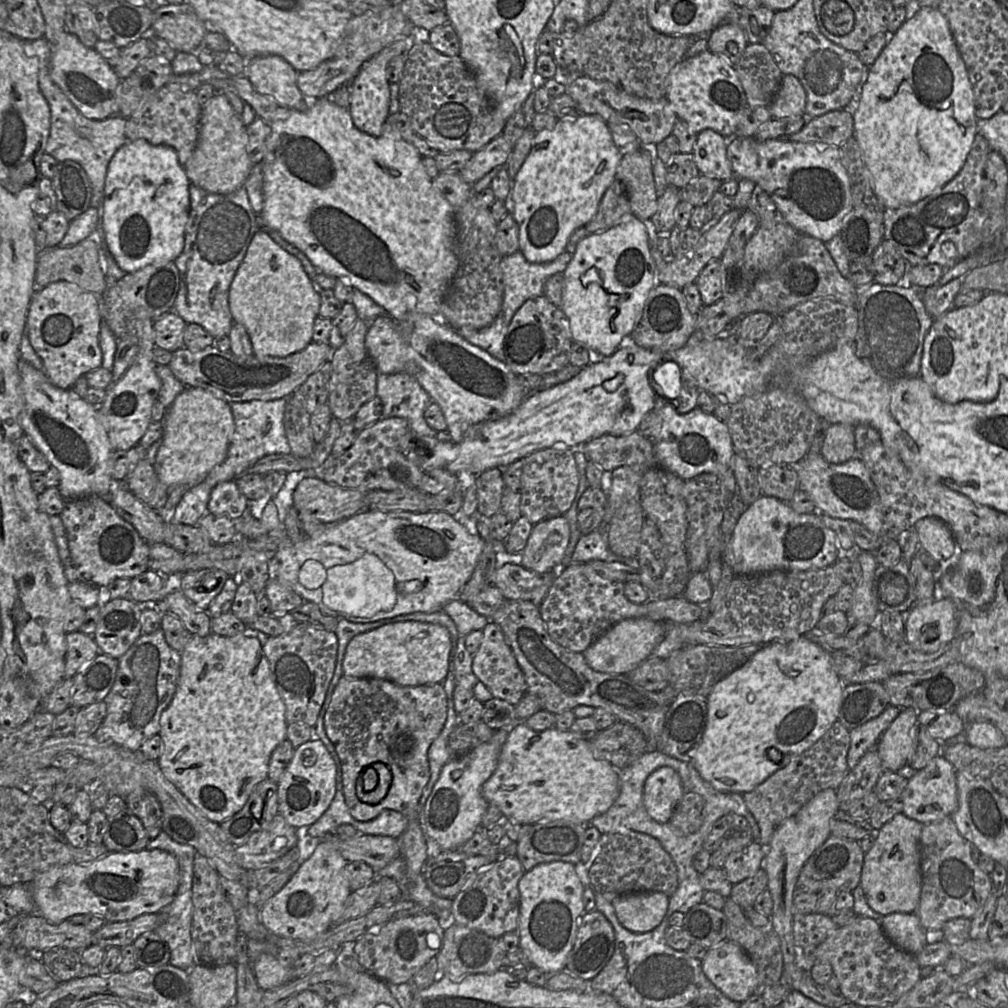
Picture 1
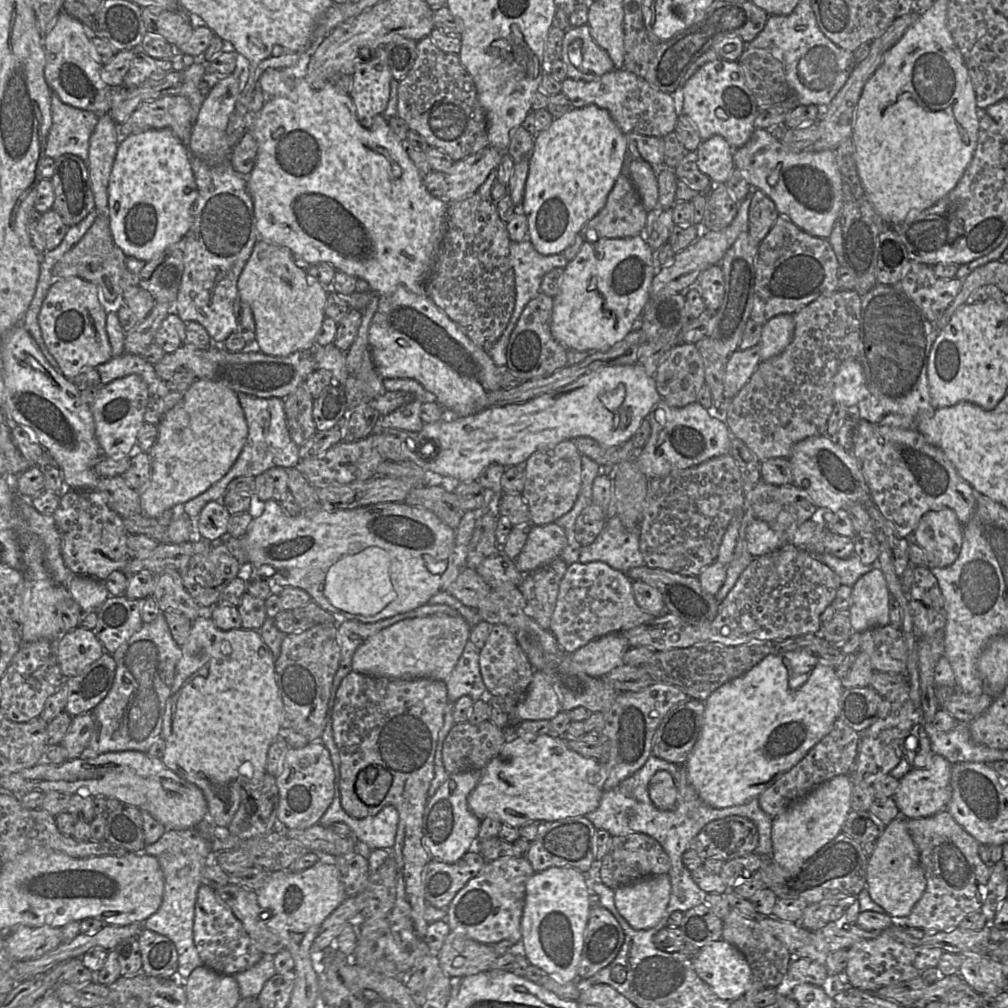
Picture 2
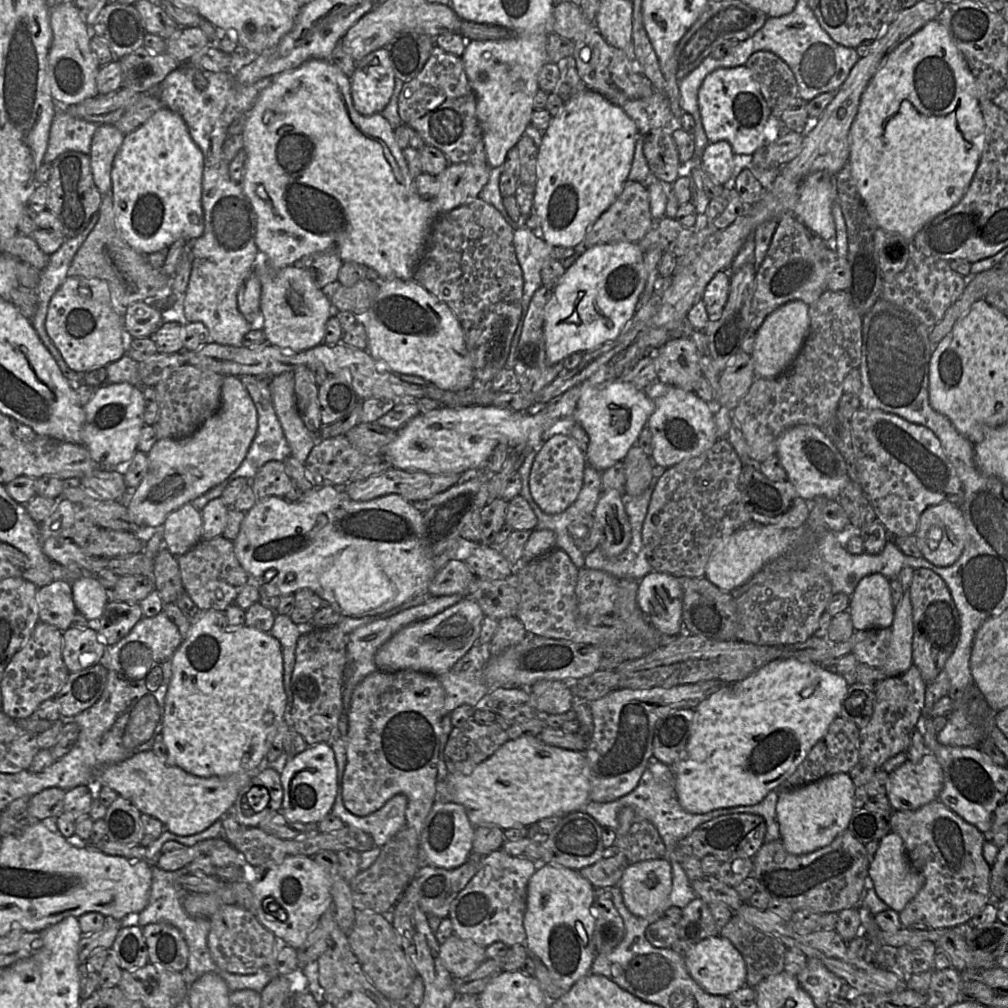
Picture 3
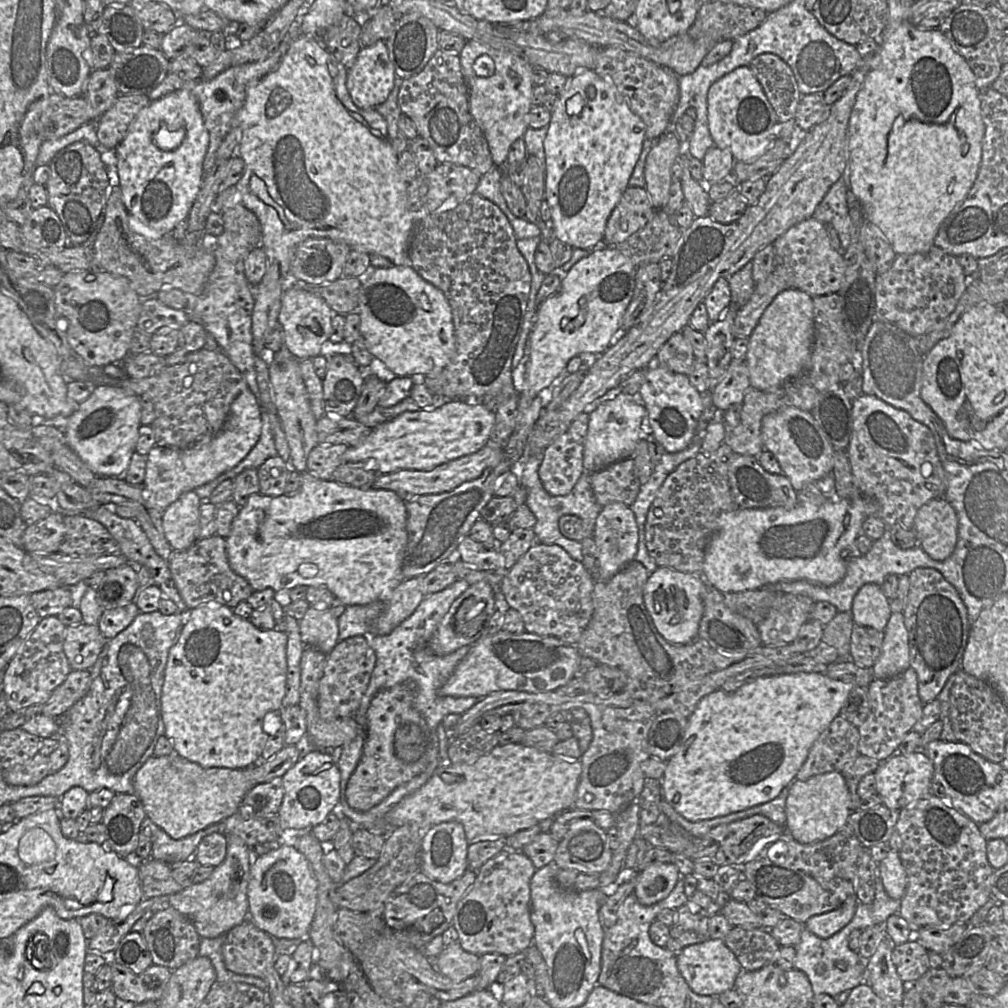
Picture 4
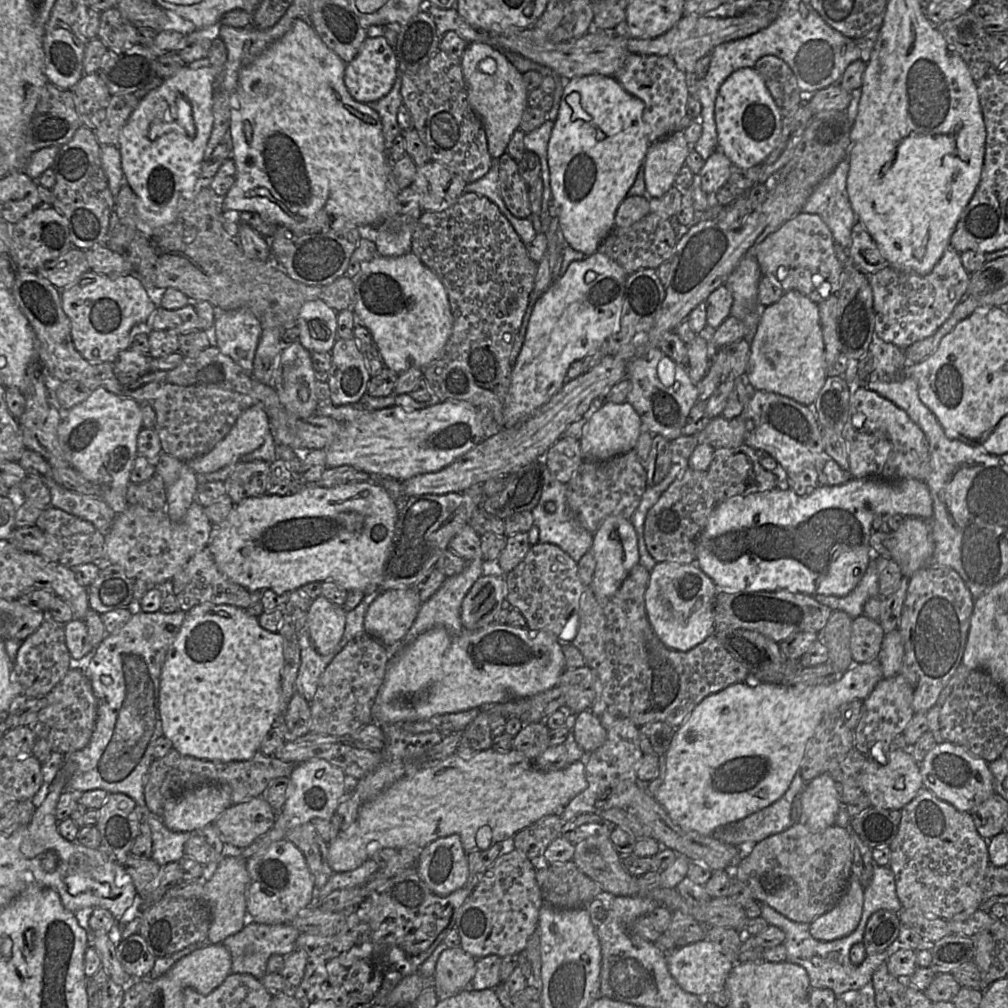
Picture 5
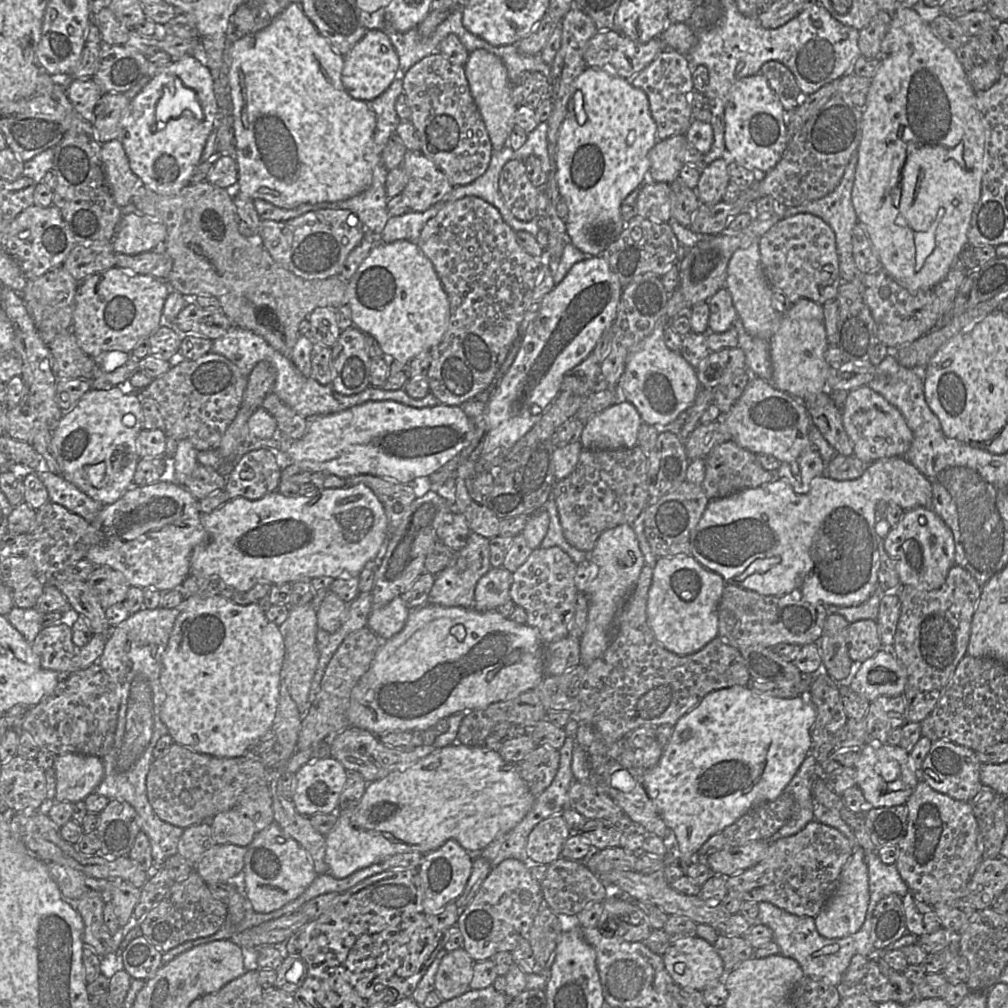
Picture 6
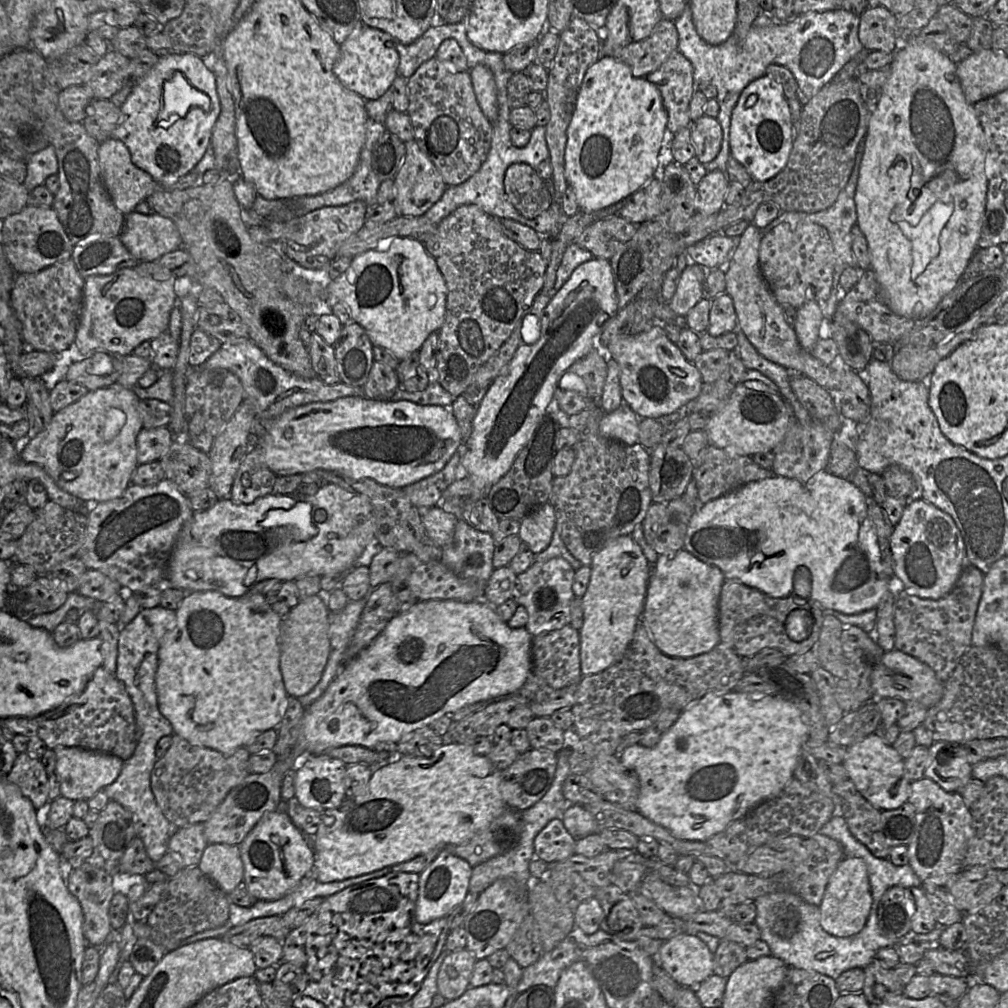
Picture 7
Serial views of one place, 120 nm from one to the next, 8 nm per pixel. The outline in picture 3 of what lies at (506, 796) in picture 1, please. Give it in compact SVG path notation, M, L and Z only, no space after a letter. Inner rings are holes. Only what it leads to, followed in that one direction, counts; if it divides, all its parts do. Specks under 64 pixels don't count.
M522 736L505 742L470 774L448 773L444 780L437 781L436 793L437 800L463 805L475 827L484 824L495 824L503 830L529 827L544 818L584 812L584 808L590 802L588 763L584 752L551 746L539 737Z

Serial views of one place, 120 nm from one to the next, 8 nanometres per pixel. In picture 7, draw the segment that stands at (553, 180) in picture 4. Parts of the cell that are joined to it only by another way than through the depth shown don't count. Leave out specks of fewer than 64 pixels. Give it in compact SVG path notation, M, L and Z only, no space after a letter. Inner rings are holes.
M601 55L587 69L581 83L571 121L567 127L564 175L575 193L579 211L604 210L626 200L654 178L668 115L660 91L646 77L635 77L626 63Z

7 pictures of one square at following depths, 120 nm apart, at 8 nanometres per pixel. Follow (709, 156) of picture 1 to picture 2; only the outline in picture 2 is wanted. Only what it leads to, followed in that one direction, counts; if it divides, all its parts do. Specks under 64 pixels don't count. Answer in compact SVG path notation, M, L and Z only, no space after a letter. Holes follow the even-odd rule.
M714 135L702 141L696 150L697 166L714 185L726 184L735 170L734 150L725 138Z

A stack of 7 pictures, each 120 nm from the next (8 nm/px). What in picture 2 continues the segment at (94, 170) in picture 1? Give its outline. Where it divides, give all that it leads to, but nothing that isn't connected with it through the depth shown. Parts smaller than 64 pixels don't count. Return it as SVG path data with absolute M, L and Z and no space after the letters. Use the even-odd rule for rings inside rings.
M55 92L51 94L51 114L52 125L46 140L45 155L56 160L64 154L73 154L80 157L88 166L90 137L100 115L65 104Z

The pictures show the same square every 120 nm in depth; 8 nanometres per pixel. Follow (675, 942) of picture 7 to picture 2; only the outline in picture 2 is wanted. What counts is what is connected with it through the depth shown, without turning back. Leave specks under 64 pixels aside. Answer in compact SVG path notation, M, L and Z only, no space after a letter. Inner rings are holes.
M724 939L708 943L700 948L699 955L695 959L690 960L697 975L721 999L736 1000L742 997L751 985L751 968L745 956L738 948Z

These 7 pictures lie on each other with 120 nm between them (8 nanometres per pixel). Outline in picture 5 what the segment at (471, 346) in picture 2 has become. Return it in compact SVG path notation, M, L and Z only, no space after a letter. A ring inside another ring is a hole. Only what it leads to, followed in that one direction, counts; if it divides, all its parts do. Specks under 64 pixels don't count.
M411 251L398 257L376 256L365 263L354 282L354 301L352 311L356 324L361 324L371 333L374 345L378 349L387 367L399 374L415 367L424 369L437 359L453 328L453 315L446 289L438 276Z

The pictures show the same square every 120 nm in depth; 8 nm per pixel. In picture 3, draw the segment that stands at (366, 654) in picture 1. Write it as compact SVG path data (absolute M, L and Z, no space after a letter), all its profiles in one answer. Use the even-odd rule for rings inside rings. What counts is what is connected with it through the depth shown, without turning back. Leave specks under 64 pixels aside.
M464 596L457 604L433 617L414 622L396 632L376 652L378 670L414 670L440 675L449 671L468 650L477 644L485 615L473 599Z

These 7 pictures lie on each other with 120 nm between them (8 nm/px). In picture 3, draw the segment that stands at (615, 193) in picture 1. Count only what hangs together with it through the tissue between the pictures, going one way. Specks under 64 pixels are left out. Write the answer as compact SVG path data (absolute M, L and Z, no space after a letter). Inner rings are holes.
M627 180L621 194L588 228L582 243L586 248L597 244L618 241L637 243L645 236L652 225L653 219L650 212L647 187L641 183Z

